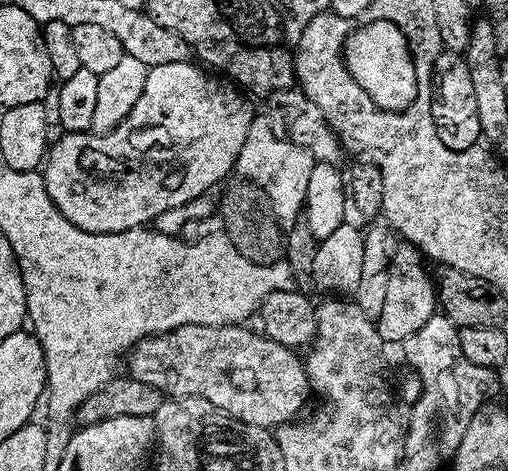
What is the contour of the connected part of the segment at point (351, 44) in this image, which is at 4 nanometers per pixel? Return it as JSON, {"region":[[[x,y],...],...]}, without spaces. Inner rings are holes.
{"region":[[[370,20],[362,29],[354,28],[345,41],[345,65],[351,71],[355,83],[371,95],[381,109],[399,113],[415,99],[417,94],[417,68],[413,53],[403,31],[395,23]]]}

